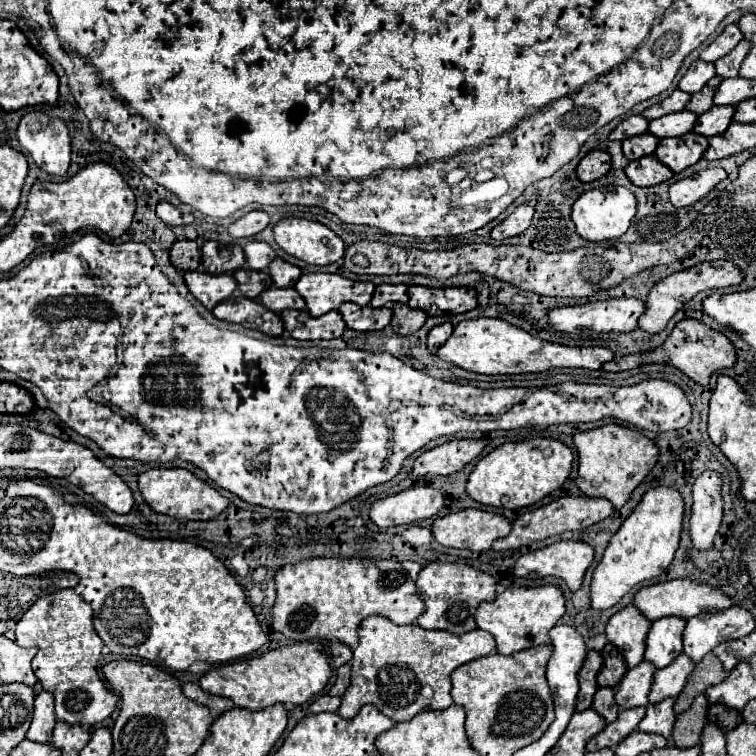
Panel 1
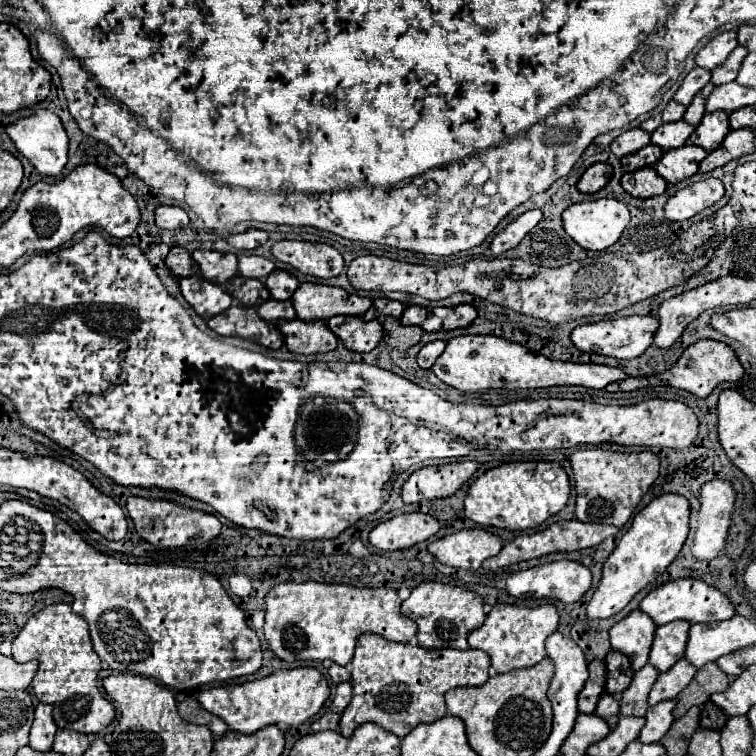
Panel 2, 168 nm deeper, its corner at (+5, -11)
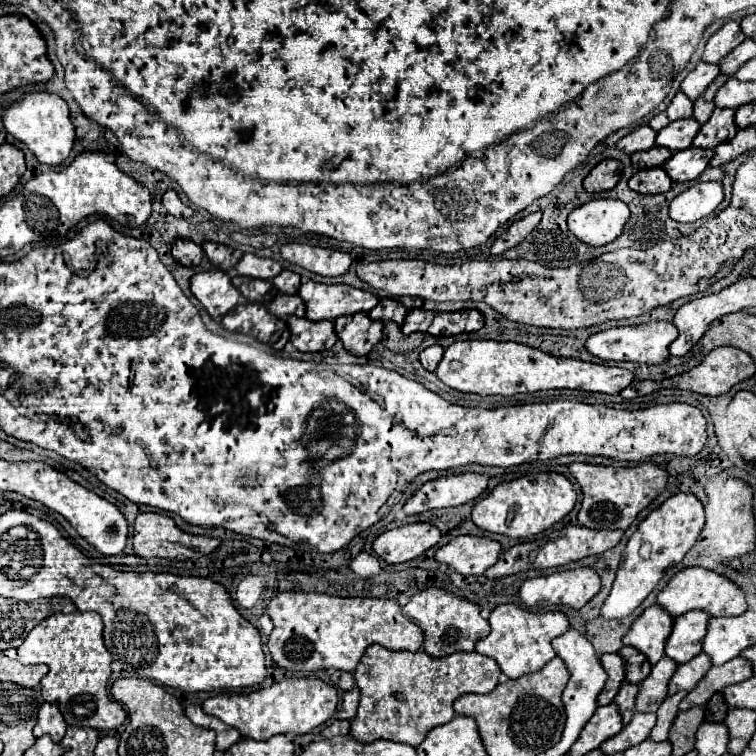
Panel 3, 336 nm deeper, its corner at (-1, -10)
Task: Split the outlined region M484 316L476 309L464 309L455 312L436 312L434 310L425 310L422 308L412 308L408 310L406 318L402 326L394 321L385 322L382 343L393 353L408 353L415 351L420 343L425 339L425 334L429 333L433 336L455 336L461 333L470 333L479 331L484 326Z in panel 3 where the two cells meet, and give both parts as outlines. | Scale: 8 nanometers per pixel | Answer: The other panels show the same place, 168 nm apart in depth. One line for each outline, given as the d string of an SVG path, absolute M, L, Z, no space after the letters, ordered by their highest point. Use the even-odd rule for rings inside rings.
M412 308L408 310L401 331L405 335L421 332L433 336L455 336L461 333L479 331L484 326L484 322L484 316L476 309L436 312L434 310Z
M394 321L385 322L382 343L393 353L408 353L415 351L420 343L425 339L425 333L417 332L411 333L410 335L405 335L401 331L401 326Z

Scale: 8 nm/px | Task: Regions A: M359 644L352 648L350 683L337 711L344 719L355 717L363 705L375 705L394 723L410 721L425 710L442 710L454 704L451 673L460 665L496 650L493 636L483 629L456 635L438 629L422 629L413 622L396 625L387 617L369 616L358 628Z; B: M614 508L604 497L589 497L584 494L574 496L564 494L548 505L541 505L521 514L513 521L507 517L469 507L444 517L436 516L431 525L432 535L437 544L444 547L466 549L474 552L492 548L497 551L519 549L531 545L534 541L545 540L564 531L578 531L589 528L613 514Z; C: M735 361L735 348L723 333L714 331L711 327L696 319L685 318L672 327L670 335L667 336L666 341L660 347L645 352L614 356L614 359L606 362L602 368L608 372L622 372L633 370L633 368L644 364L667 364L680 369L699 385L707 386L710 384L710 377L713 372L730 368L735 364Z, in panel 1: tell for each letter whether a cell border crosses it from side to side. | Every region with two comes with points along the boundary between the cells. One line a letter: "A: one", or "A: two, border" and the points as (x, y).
A: one
B: two, border (512, 521), (510, 531), (504, 536), (499, 537), (492, 544), (492, 547)
C: one

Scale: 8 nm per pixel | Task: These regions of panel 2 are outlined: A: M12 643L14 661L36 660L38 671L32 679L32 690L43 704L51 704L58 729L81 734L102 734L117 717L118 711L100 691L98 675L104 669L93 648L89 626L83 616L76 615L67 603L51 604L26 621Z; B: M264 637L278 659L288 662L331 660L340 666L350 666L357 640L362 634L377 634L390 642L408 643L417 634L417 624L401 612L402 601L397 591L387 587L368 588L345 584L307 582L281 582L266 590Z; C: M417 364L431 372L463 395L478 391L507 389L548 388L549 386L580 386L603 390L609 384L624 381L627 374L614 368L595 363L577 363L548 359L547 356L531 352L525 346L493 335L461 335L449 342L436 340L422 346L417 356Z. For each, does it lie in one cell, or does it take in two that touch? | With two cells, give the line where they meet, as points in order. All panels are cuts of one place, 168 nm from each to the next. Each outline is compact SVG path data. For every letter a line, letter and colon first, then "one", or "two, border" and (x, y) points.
A: one
B: one
C: two, border (447, 342), (431, 365), (431, 369)

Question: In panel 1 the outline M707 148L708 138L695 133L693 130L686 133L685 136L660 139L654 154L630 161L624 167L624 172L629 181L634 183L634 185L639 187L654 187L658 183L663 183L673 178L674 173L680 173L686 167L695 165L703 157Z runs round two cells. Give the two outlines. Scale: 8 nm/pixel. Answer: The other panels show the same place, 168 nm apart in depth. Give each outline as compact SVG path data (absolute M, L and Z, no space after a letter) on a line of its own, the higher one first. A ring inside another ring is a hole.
M692 130L685 136L660 139L654 154L671 171L680 173L686 167L695 165L707 148L708 138Z
M655 154L630 161L624 167L625 175L631 183L639 187L654 187L673 178L674 172L658 161Z

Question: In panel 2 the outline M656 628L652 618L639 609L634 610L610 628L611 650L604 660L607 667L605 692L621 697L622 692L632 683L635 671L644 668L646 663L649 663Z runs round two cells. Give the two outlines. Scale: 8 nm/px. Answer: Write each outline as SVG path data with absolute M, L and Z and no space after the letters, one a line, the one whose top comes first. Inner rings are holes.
M636 609L610 628L611 649L628 656L632 670L638 671L649 663L656 628L648 614Z
M611 649L604 660L607 667L605 692L621 697L622 692L632 683L635 670L628 656Z

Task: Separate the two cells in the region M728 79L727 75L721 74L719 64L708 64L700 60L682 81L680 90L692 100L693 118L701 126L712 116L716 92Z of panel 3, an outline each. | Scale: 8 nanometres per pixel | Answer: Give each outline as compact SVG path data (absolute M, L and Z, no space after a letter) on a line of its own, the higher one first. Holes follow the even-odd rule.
M700 60L696 68L682 81L680 90L694 102L720 74L719 64L708 64Z
M718 75L718 77L708 85L706 91L700 95L700 98L693 102L693 118L701 126L712 116L715 108L714 97L716 96L716 92L728 79L727 75Z

